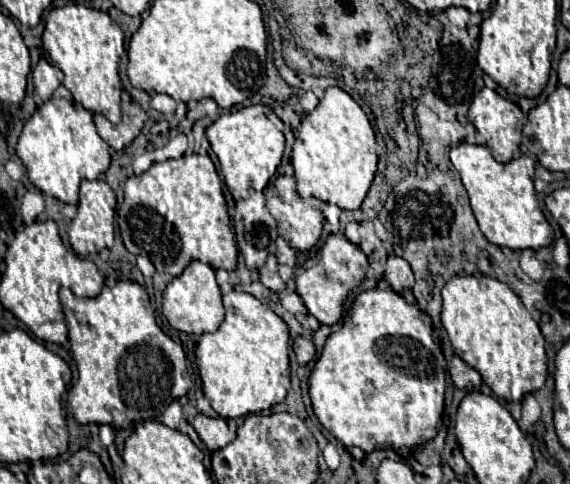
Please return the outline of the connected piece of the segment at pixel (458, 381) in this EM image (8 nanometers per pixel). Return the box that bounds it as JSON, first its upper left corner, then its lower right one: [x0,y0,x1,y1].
[449,356,483,390]

